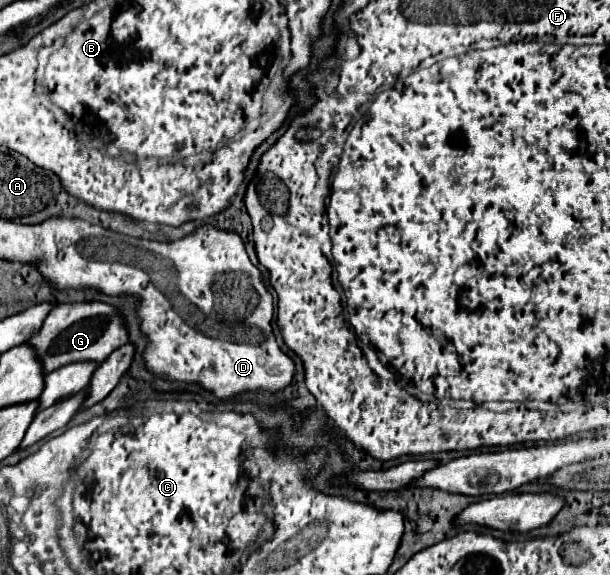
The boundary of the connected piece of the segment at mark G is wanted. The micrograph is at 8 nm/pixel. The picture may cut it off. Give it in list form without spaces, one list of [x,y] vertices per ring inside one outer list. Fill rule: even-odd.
[[[102,302],[84,304],[58,304],[46,316],[38,334],[34,334],[26,344],[36,350],[38,360],[42,360],[44,374],[72,364],[72,362],[104,362],[116,348],[128,342],[128,334],[118,310]]]

